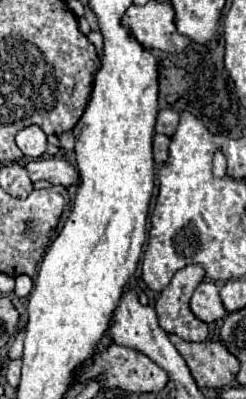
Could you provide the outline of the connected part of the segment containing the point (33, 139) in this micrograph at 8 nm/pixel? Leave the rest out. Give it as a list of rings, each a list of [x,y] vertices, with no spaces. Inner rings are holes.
[[[38,125],[24,127],[16,133],[16,145],[28,159],[38,159],[46,151],[46,135]]]

